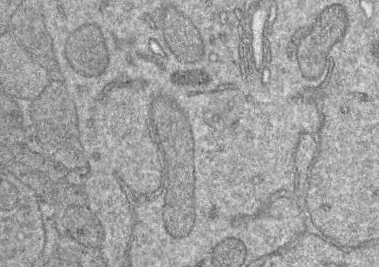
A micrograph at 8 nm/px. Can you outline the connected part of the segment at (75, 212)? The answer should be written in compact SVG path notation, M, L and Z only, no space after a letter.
M87 205L69 206L55 216L55 224L60 236L69 234L84 246L99 247L103 238L103 228Z

